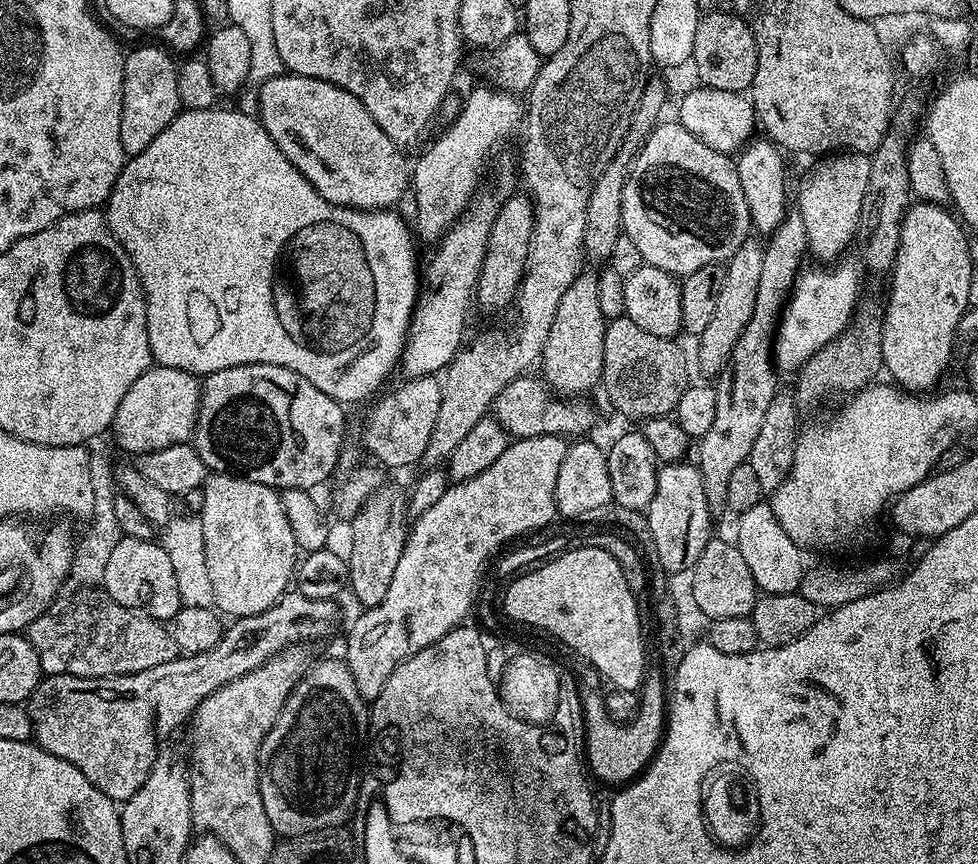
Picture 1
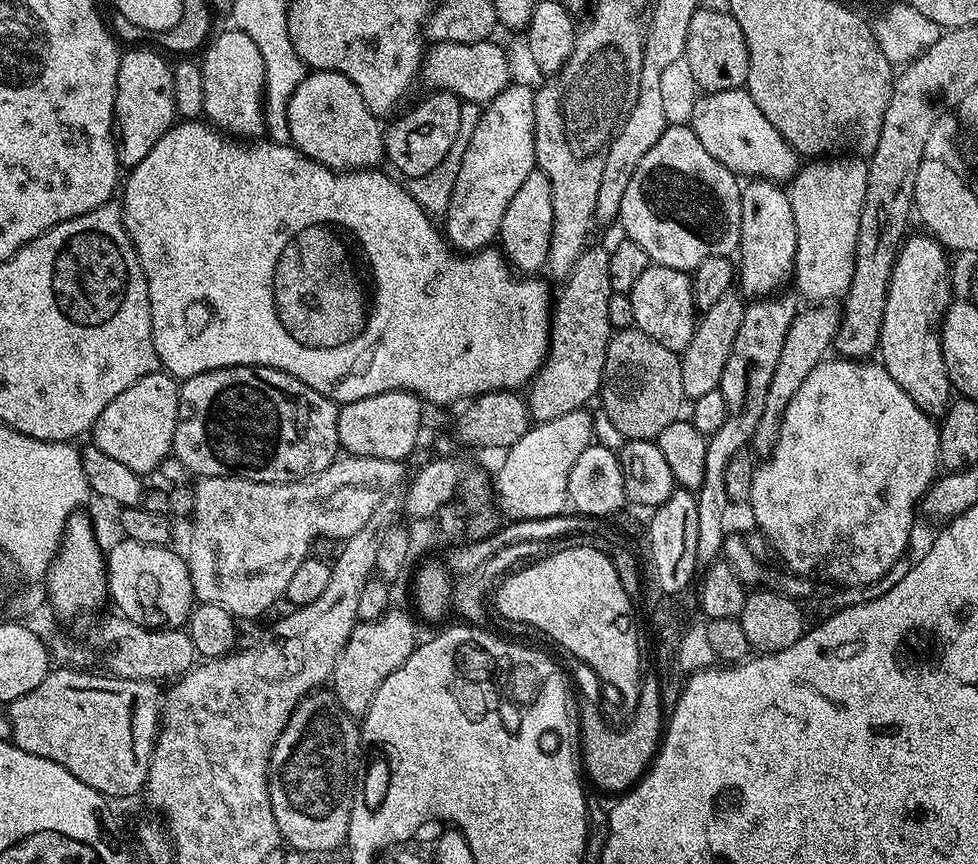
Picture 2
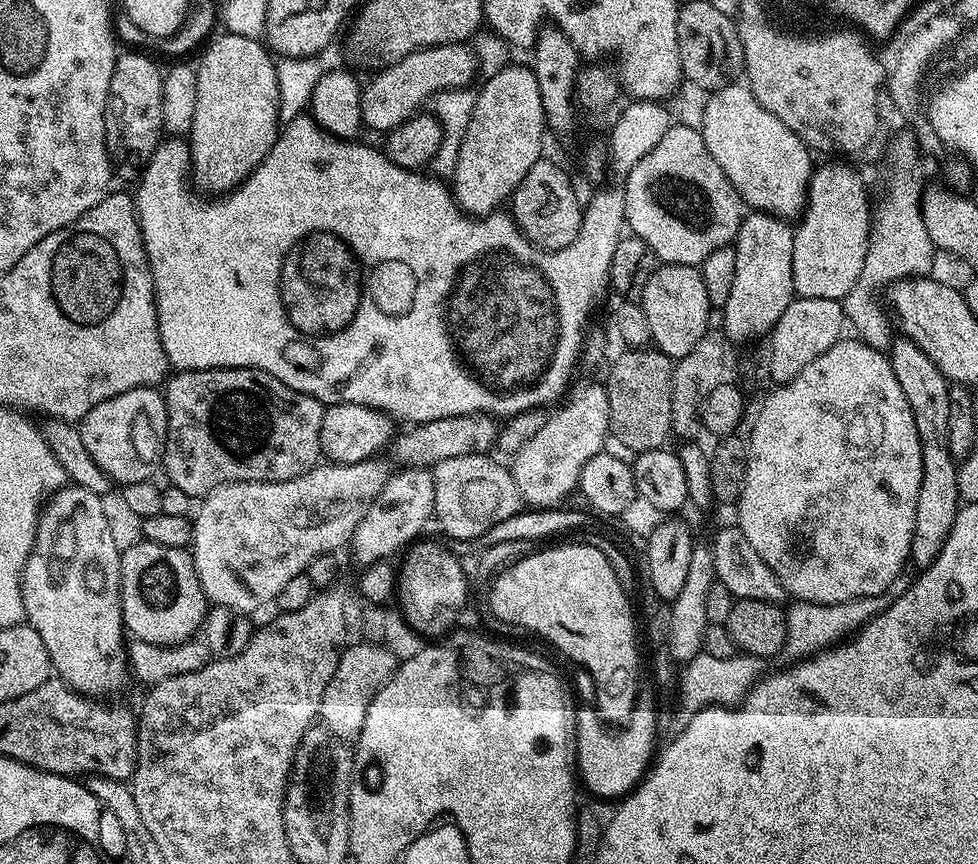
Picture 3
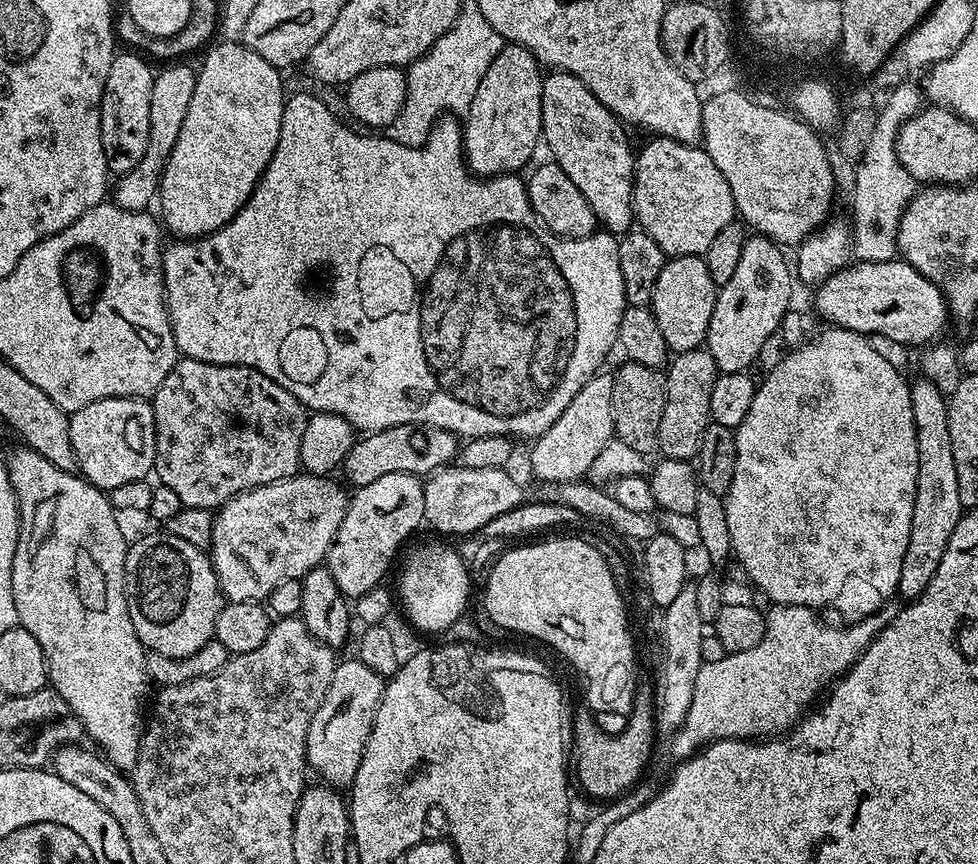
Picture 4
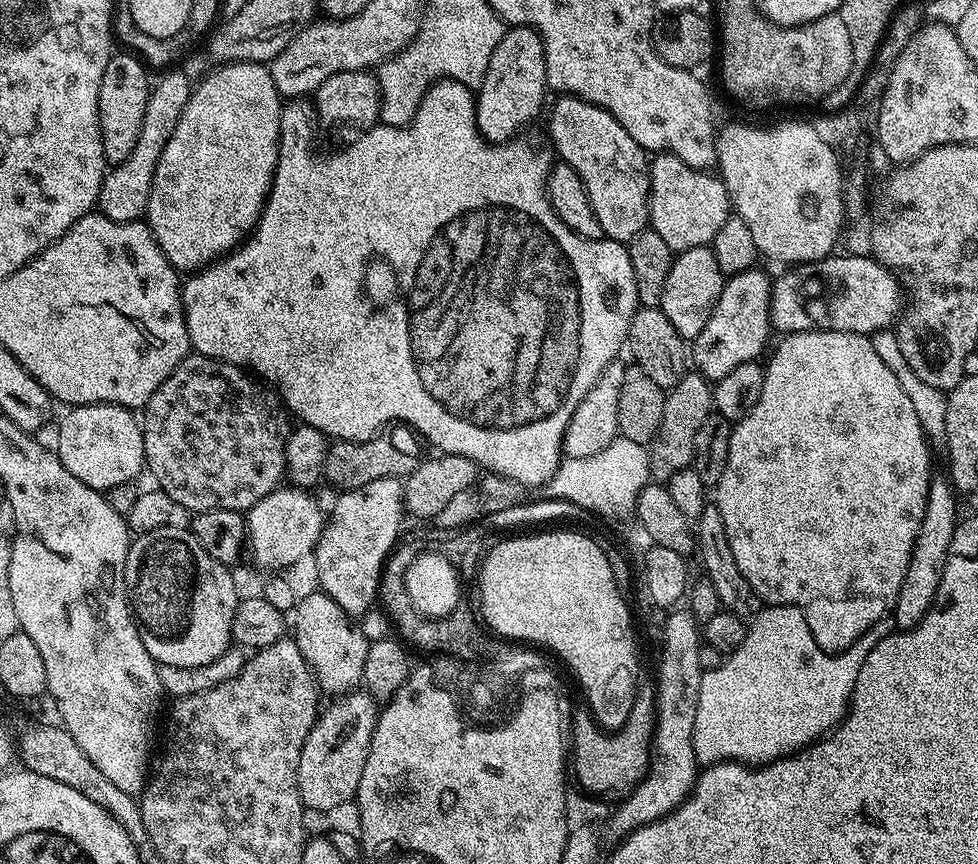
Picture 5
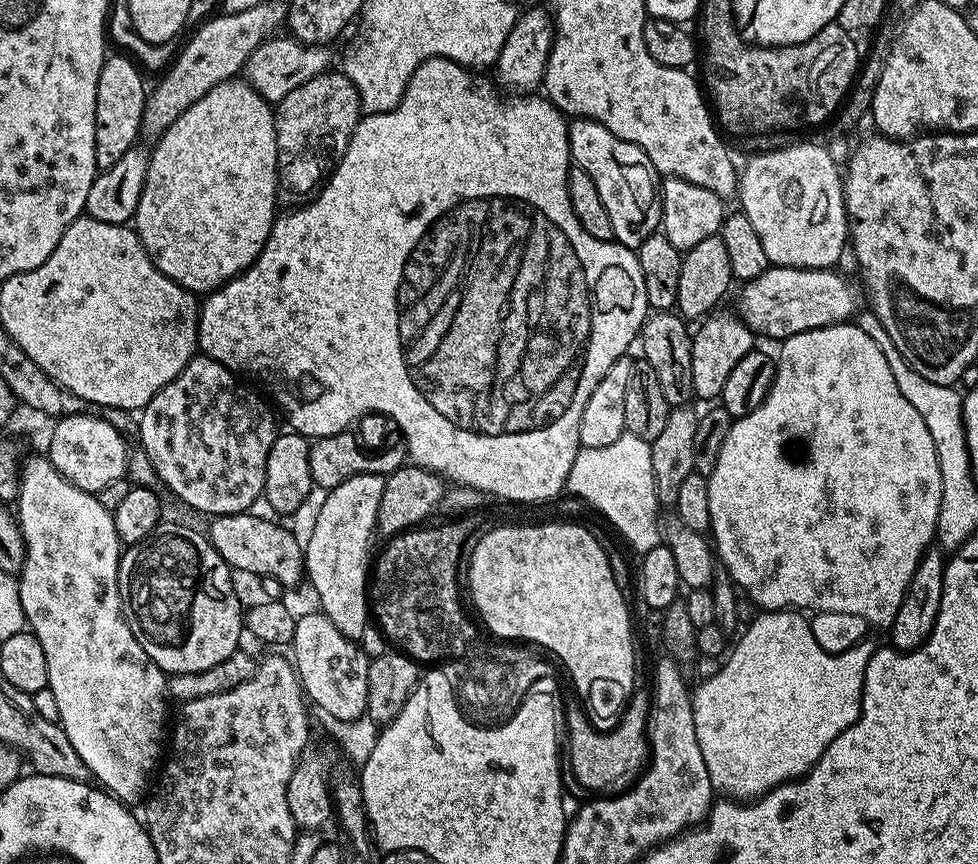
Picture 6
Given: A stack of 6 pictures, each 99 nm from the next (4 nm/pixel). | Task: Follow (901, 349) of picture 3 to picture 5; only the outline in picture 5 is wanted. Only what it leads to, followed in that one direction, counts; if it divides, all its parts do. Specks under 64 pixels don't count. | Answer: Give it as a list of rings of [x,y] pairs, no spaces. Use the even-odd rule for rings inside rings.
[[[933,478],[928,487],[926,514],[922,514],[922,526],[918,526],[918,538],[914,538],[910,566],[906,566],[906,578],[902,578],[902,586],[890,608],[890,616],[895,620],[897,629],[907,630],[922,622],[938,594],[942,570],[946,570],[950,538],[954,538],[954,530],[958,523],[956,504],[958,505],[958,496],[951,483],[947,479]]]

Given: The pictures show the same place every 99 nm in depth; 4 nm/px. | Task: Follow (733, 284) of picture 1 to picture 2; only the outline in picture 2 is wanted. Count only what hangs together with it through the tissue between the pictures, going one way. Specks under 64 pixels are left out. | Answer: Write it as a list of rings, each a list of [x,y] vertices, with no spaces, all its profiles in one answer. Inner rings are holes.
[[[730,289],[722,294],[710,310],[704,312],[697,321],[695,336],[690,346],[681,353],[682,386],[685,399],[693,400],[706,394],[707,391],[720,387],[722,371],[730,356],[730,348],[734,344],[734,337],[742,326],[747,308],[743,295],[737,289]]]

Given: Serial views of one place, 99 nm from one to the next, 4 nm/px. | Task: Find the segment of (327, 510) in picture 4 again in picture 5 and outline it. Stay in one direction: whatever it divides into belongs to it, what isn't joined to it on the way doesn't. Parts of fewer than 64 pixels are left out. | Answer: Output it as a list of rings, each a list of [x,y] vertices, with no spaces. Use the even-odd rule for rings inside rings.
[[[295,486],[275,488],[246,513],[246,552],[260,568],[288,570],[291,564],[313,555],[326,523],[325,509],[320,509],[311,491]]]

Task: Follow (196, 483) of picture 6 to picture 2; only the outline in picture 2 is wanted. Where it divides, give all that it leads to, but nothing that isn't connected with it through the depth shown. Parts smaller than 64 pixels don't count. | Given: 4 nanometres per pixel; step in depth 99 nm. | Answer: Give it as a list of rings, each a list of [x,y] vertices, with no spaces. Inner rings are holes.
[[[239,364],[233,368],[215,368],[206,370],[202,374],[194,374],[187,377],[180,384],[180,401],[178,402],[178,422],[174,426],[174,442],[171,455],[180,460],[182,466],[187,468],[193,477],[201,476],[240,476],[243,480],[254,482],[270,482],[271,484],[289,484],[295,480],[305,480],[307,476],[313,476],[316,472],[326,470],[338,458],[341,451],[338,438],[338,414],[339,407],[335,400],[318,394],[316,388],[306,386],[298,378],[286,374],[277,368],[267,368],[257,364]]]

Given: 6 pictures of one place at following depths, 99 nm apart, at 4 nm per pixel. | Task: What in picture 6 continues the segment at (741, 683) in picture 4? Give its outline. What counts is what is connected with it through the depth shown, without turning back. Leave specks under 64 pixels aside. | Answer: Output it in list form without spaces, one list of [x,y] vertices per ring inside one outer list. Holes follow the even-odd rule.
[[[785,610],[782,612],[761,611],[760,616],[752,620],[752,625],[739,633],[740,641],[731,645],[727,653],[722,670],[714,674],[714,678],[701,680],[695,685],[692,693],[692,709],[694,710],[694,734],[698,734],[698,746],[702,750],[702,758],[706,761],[706,770],[710,774],[710,782],[717,793],[723,794],[728,798],[735,798],[740,802],[752,802],[757,798],[765,796],[771,788],[776,788],[779,784],[786,784],[790,780],[798,780],[805,776],[813,766],[822,758],[826,746],[838,738],[860,717],[860,703],[862,702],[862,690],[864,689],[864,679],[866,678],[866,666],[870,658],[876,653],[877,645],[875,643],[861,642],[847,649],[842,653],[827,653],[818,646],[814,634],[811,632],[811,626],[807,619],[796,610]]]

